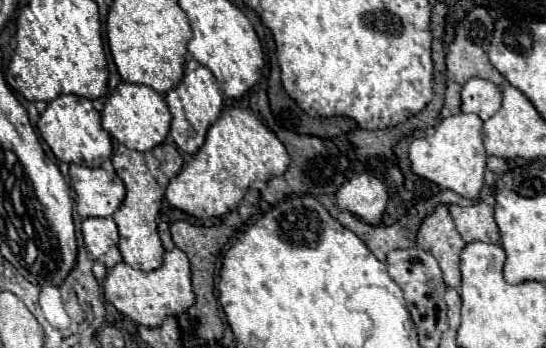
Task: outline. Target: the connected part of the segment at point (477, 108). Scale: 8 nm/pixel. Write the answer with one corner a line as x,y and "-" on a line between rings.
471,78
461,90
461,112
473,112
481,120
491,118
501,106
501,94
495,84
483,78

